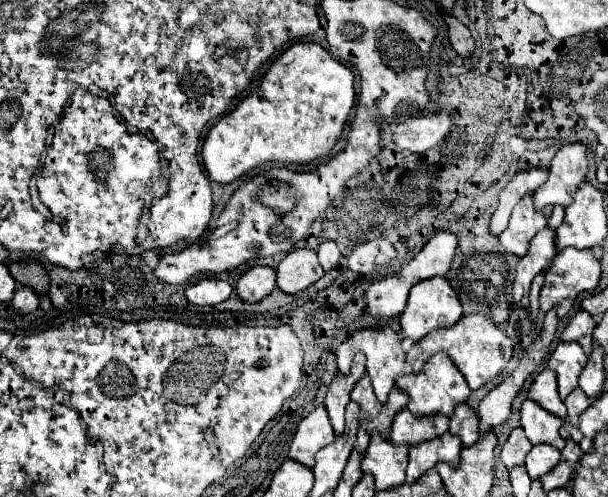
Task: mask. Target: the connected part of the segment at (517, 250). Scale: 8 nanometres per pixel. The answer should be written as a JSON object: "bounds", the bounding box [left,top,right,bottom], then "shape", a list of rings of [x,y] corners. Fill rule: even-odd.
{"bounds":[499,194,549,256],"shape":[[[531,194],[523,196],[523,200],[519,200],[519,204],[513,208],[509,226],[499,236],[499,242],[507,252],[523,256],[529,248],[531,238],[547,226],[547,218],[549,218],[549,208],[537,212],[533,208],[533,196]]]}

